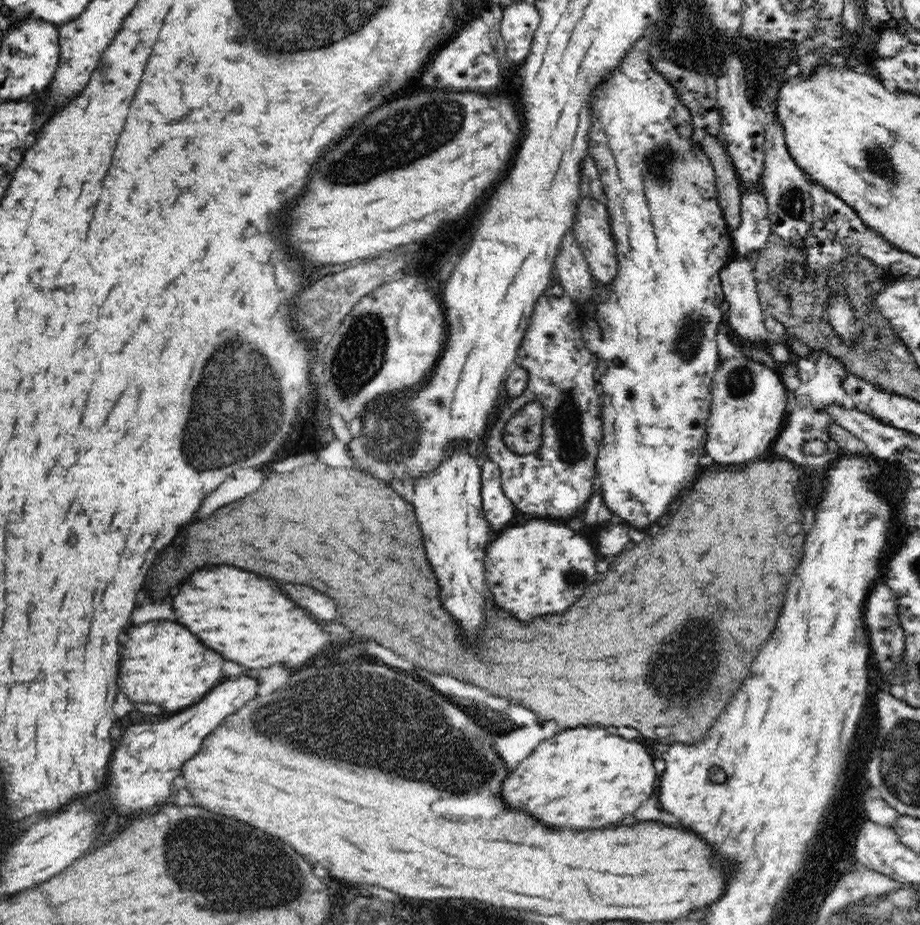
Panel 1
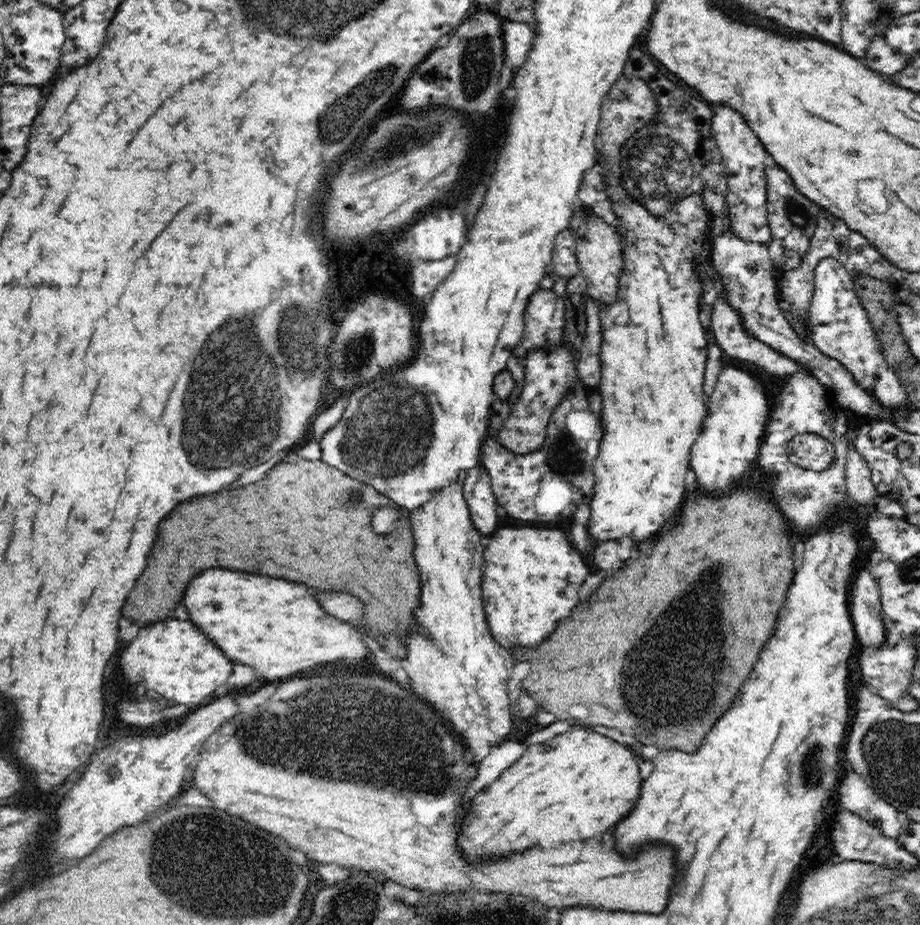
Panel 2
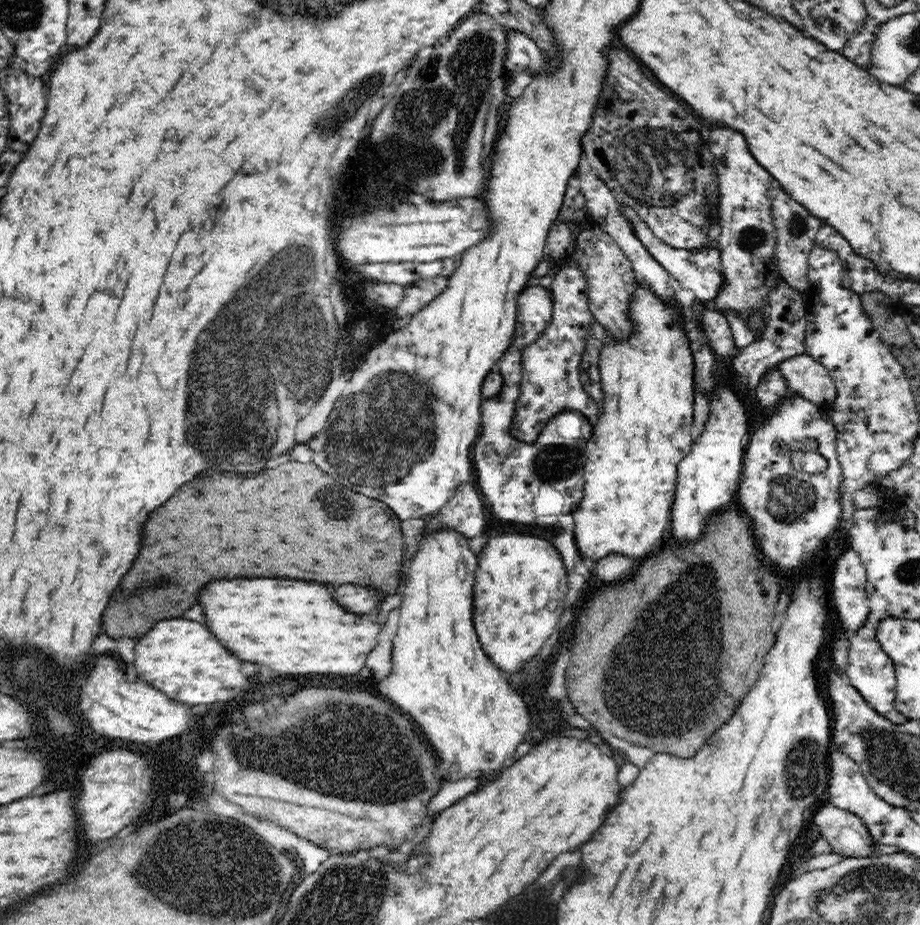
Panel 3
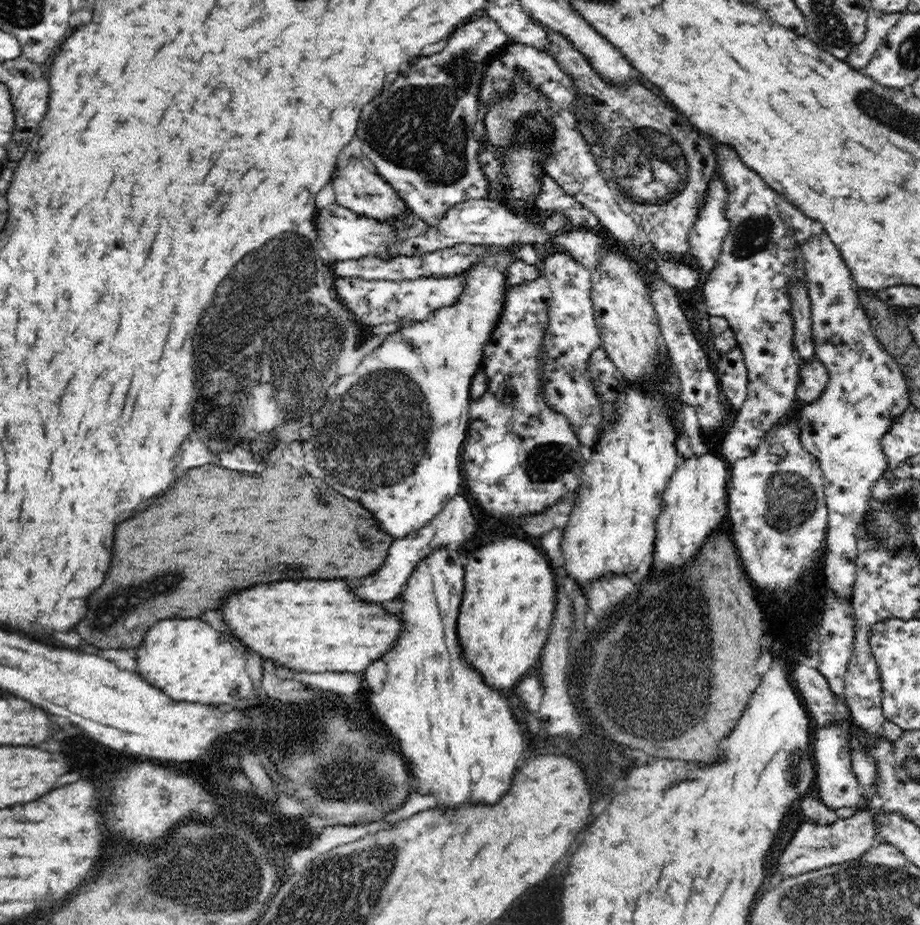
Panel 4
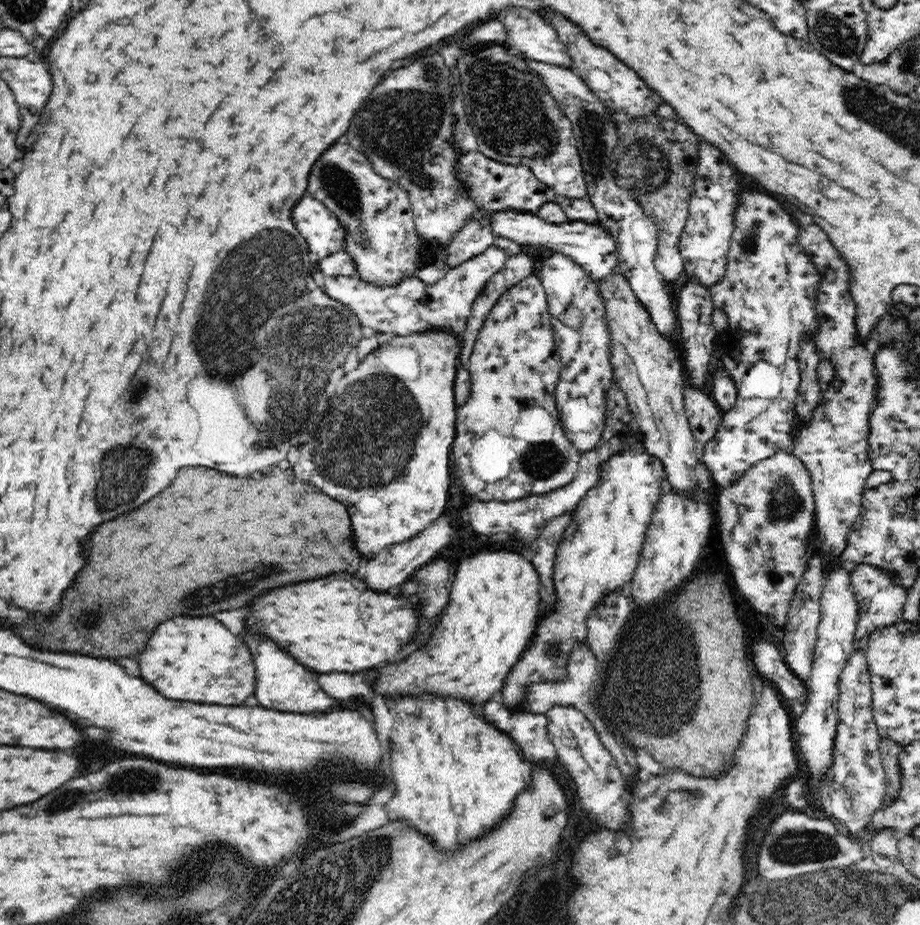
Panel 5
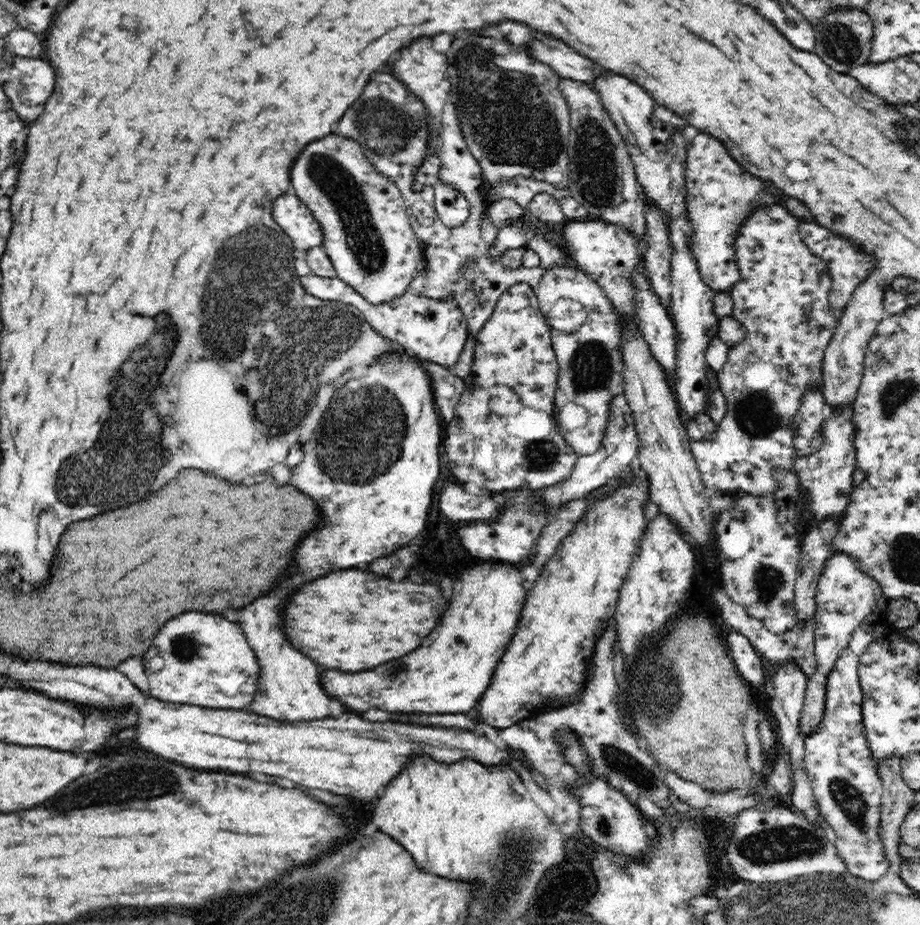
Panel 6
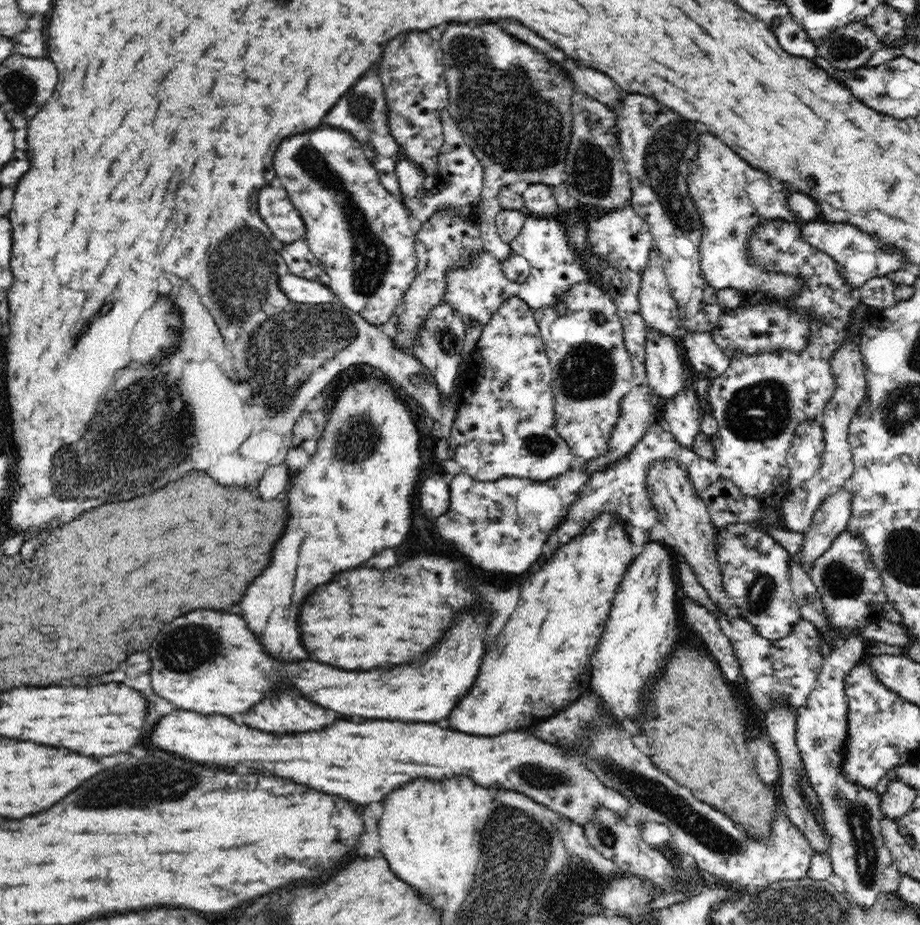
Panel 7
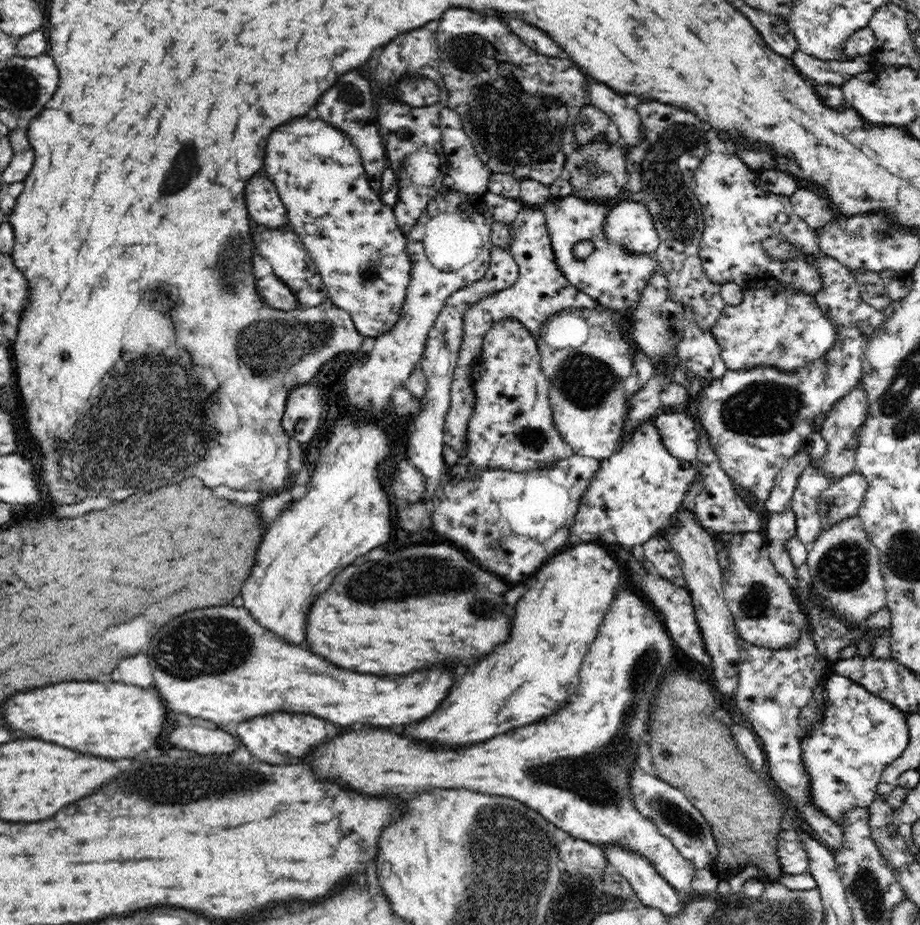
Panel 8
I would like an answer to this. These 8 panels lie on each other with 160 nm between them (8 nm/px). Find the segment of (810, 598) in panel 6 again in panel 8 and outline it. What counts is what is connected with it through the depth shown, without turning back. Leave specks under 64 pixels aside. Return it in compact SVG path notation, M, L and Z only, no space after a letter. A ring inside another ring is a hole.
M855 471L850 476L834 481L822 492L819 508L822 530L857 514L864 495L868 490L868 479Z

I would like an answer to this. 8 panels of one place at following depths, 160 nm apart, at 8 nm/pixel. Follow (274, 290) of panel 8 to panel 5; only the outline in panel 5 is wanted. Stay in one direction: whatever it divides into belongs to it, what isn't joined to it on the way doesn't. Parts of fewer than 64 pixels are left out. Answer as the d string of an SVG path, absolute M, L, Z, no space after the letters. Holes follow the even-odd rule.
M492 245L484 254L478 254L470 261L462 262L462 265L450 267L436 284L426 284L412 276L404 278L396 286L376 286L364 282L357 275L350 275L325 276L322 288L328 296L350 308L362 326L385 334L386 338L424 333L432 329L452 329L452 333L464 334L475 298L482 294L486 283L507 261L507 253Z

